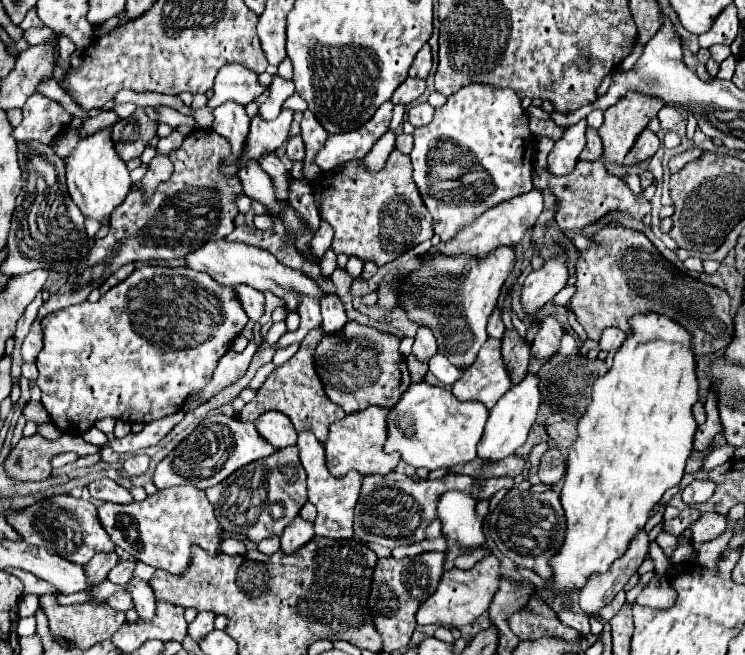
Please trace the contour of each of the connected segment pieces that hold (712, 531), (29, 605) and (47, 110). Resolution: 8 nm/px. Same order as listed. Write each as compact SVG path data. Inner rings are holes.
M705 512L697 522L689 526L691 532L691 544L701 546L705 542L711 542L719 538L727 530L727 516L717 512Z
M25 594L19 600L19 615L20 617L34 616L39 608L39 596L35 594Z
M39 92L31 95L21 110L23 110L23 120L13 130L17 142L37 140L41 144L47 144L55 136L63 134L65 126L71 120L71 114L65 112L57 101Z

